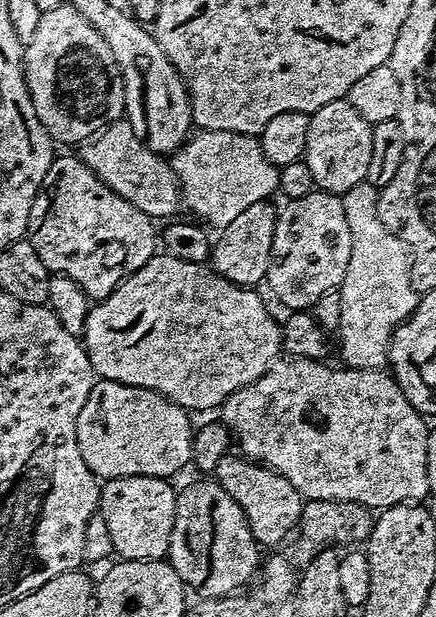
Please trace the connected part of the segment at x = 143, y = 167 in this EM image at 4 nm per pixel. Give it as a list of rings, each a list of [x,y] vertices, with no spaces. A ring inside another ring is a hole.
[[[117,118],[117,123],[109,125],[105,131],[97,130],[87,141],[79,144],[78,158],[94,172],[99,179],[118,197],[130,201],[142,213],[152,216],[153,220],[167,220],[176,210],[181,210],[182,196],[171,166],[156,152],[148,148],[147,143],[134,133],[127,119]]]

